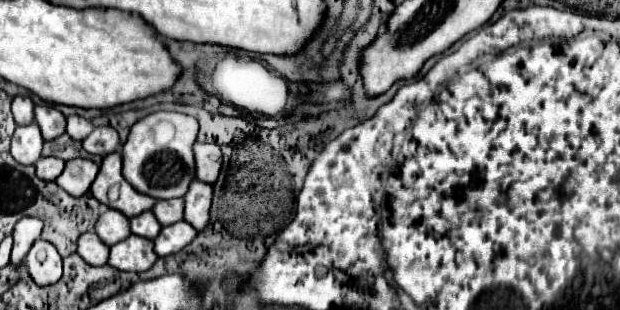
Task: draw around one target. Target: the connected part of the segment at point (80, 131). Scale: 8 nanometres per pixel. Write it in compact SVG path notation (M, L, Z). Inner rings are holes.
M70 115L70 117L68 117L66 133L68 133L72 139L82 141L92 129L94 129L94 125L92 125L88 119L84 119L84 117L80 117L80 115Z

